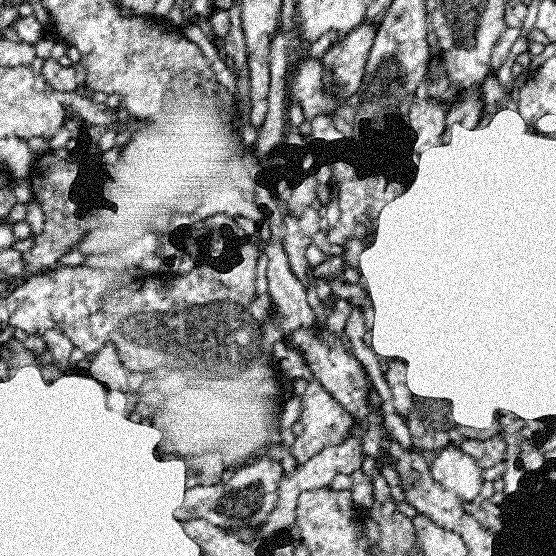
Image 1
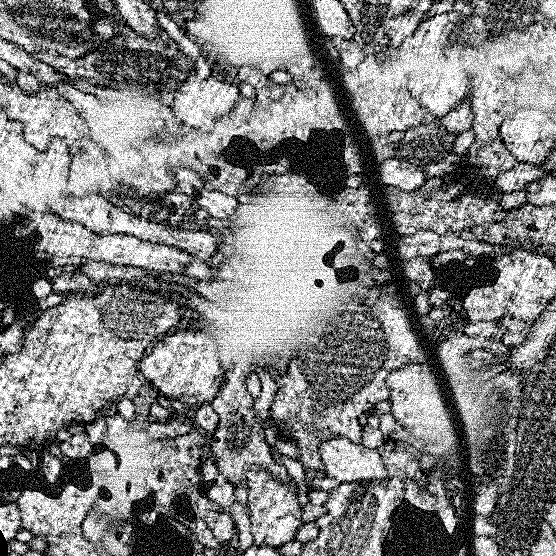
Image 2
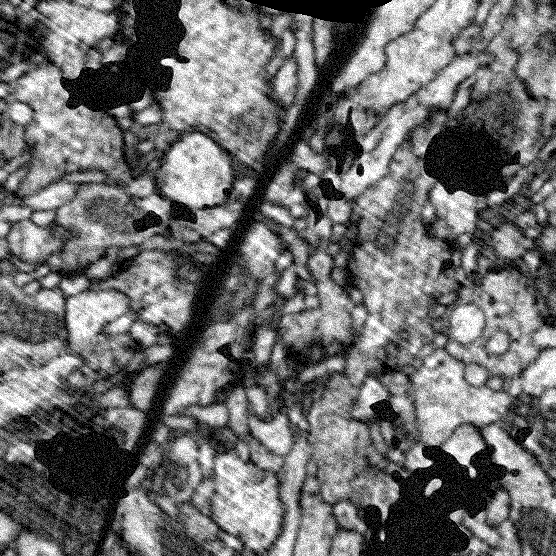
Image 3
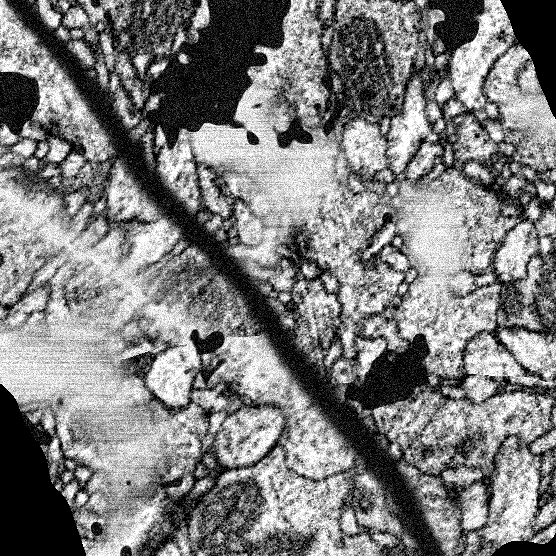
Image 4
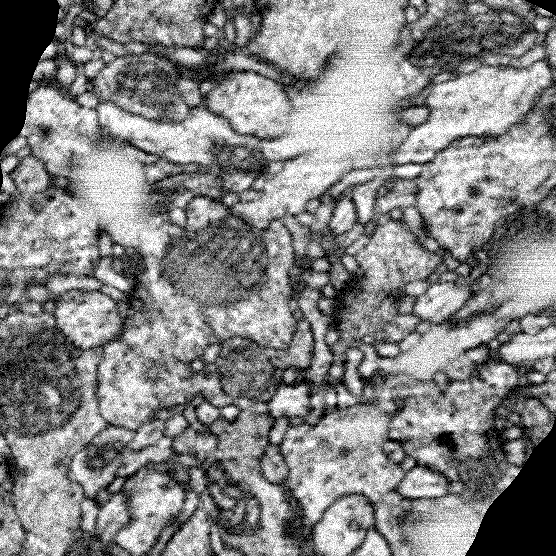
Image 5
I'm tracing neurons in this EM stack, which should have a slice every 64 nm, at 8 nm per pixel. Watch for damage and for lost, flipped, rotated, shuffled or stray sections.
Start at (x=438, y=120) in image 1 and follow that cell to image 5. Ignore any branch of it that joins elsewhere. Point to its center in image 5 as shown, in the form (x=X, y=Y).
(x=437, y=304)

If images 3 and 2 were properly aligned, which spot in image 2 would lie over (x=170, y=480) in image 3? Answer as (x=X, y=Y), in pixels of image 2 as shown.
(x=495, y=367)

